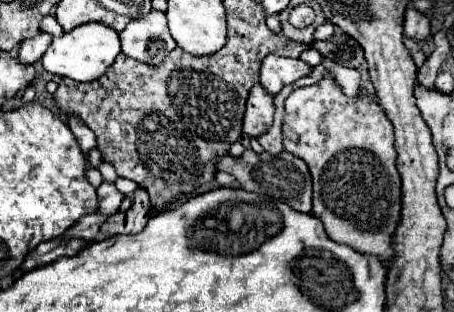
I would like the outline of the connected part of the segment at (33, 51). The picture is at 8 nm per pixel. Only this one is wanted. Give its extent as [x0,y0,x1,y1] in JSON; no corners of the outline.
[19,32,53,64]

